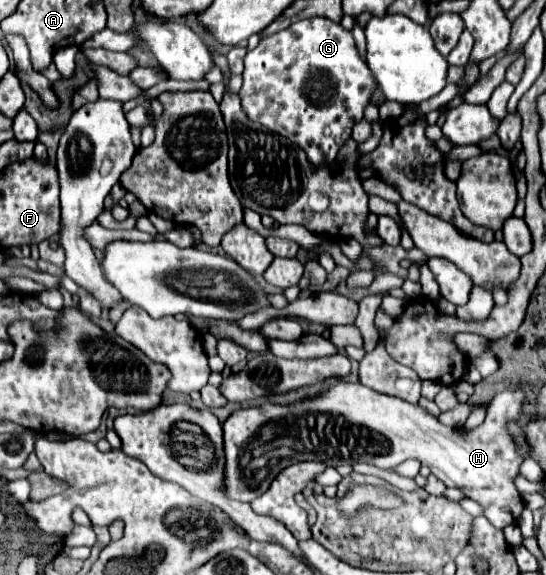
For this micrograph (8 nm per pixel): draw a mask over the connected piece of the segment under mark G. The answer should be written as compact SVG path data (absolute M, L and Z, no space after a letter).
M310 17L264 37L256 49L248 51L244 59L244 85L240 89L240 97L242 107L252 121L290 137L290 141L298 143L306 151L314 165L320 165L324 161L334 161L342 143L350 139L354 123L364 117L364 107L368 105L374 87L374 75L360 59L352 33L330 19Z

